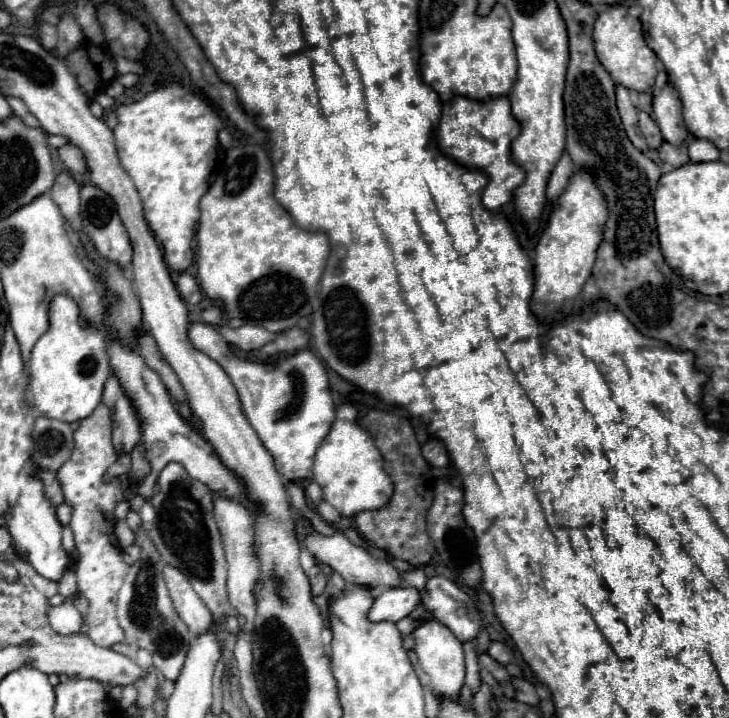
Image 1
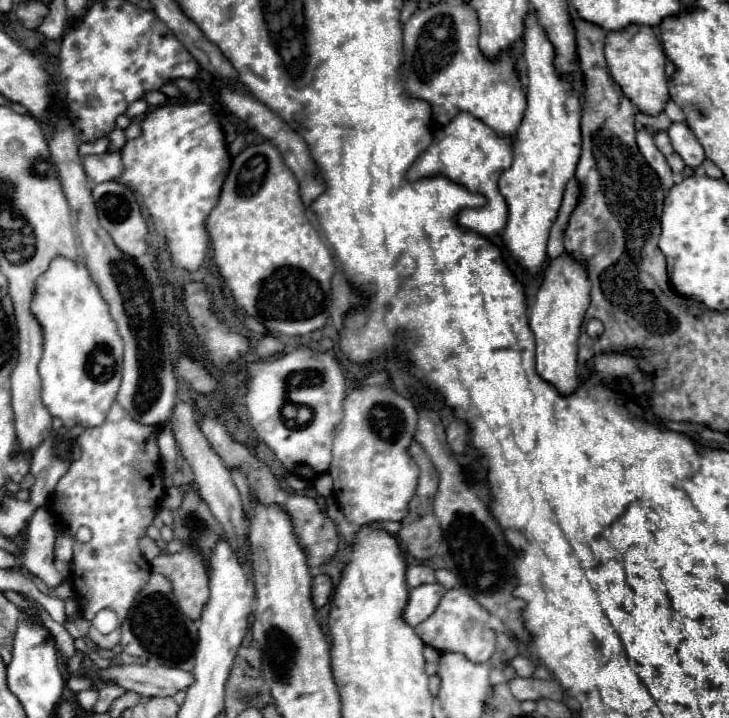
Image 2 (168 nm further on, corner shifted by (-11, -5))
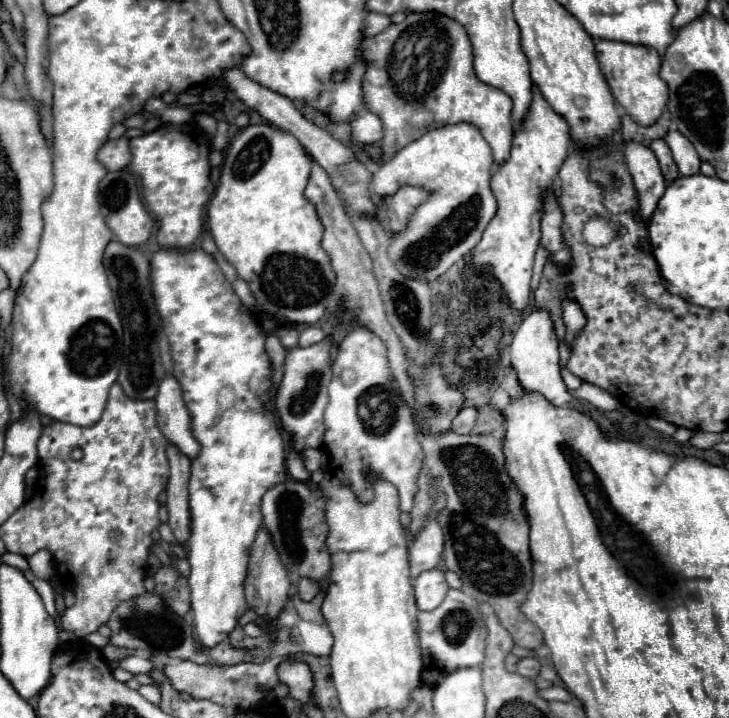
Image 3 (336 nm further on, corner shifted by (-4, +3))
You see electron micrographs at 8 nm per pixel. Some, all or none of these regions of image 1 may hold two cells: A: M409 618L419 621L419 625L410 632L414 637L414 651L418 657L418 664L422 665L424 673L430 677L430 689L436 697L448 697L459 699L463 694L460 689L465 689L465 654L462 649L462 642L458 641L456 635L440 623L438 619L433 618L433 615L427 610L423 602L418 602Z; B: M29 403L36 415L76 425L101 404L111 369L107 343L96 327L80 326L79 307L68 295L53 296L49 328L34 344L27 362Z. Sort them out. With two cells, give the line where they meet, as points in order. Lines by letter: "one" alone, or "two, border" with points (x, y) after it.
A: one
B: one

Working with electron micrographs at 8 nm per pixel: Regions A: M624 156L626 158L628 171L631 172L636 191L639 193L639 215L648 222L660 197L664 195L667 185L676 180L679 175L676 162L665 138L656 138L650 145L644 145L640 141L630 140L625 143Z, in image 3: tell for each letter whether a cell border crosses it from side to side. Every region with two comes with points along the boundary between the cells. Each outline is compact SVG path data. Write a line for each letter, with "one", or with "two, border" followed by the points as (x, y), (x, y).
A: two, border (649, 145), (658, 165), (667, 184)

